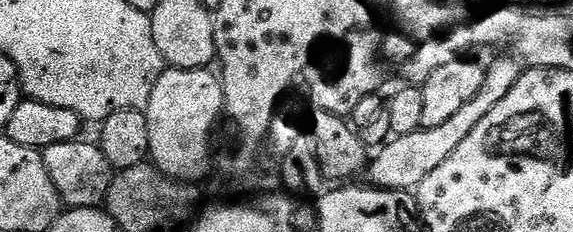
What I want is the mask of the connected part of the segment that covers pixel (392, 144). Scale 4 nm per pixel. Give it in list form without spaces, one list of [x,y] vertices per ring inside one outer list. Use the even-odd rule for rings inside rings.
[[[507,58],[500,59],[492,68],[490,66],[487,68],[484,89],[480,91],[474,101],[470,101],[470,105],[460,109],[446,125],[424,127],[409,135],[395,136],[391,141],[383,144],[375,152],[374,158],[366,168],[367,182],[371,186],[381,187],[383,191],[408,193],[422,181],[426,181],[426,177],[430,177],[430,173],[434,173],[434,169],[438,169],[454,154],[458,145],[467,141],[470,133],[474,133],[474,129],[482,121],[482,117],[489,115],[508,96],[512,86],[520,79],[521,64],[515,58]]]

